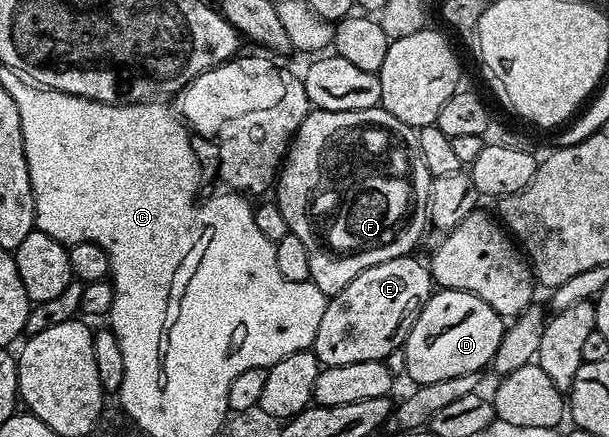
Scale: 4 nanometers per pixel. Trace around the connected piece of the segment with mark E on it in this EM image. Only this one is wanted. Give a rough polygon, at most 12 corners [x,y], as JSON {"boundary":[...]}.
{"boundary":[[412,254],[325,304],[311,348],[334,367],[385,361],[435,294]]}

